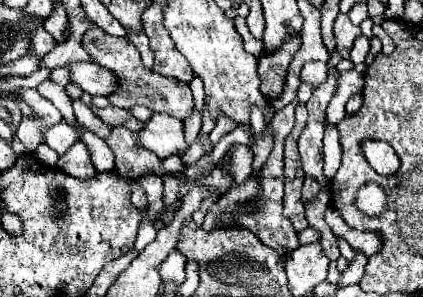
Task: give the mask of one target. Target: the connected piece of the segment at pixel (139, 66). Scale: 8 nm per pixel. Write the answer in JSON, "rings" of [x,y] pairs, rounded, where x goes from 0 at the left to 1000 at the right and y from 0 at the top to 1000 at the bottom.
{"rings":[[[220,88],[201,121],[191,155],[201,162],[201,175],[215,189],[215,202],[253,236],[262,236],[277,256],[277,303],[272,316],[258,316],[258,337],[267,357],[281,364],[310,364],[319,350],[348,357],[357,377],[390,377],[418,404],[442,404],[452,391],[456,370],[456,323],[452,303],[437,276],[423,276],[414,263],[390,263],[381,249],[366,249],[362,236],[343,229],[333,205],[329,175],[319,168],[319,155],[310,141],[300,141],[296,128],[272,128],[248,114],[234,88]]]}

